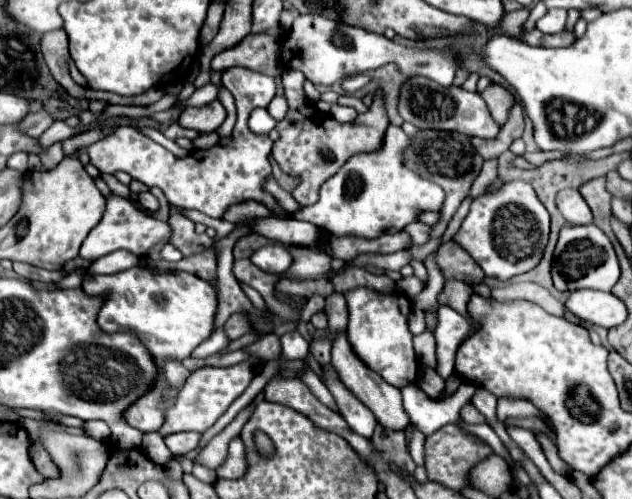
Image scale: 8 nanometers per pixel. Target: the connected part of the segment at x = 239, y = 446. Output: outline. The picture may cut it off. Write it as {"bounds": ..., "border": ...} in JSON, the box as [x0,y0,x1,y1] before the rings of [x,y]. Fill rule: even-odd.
{"bounds":[216,437,248,479],"border":[[[240,437],[232,439],[232,445],[228,449],[228,457],[224,461],[224,465],[216,471],[218,477],[226,477],[226,479],[240,479],[244,473],[248,471],[248,461],[246,461],[246,451],[244,451],[244,443]]]}

